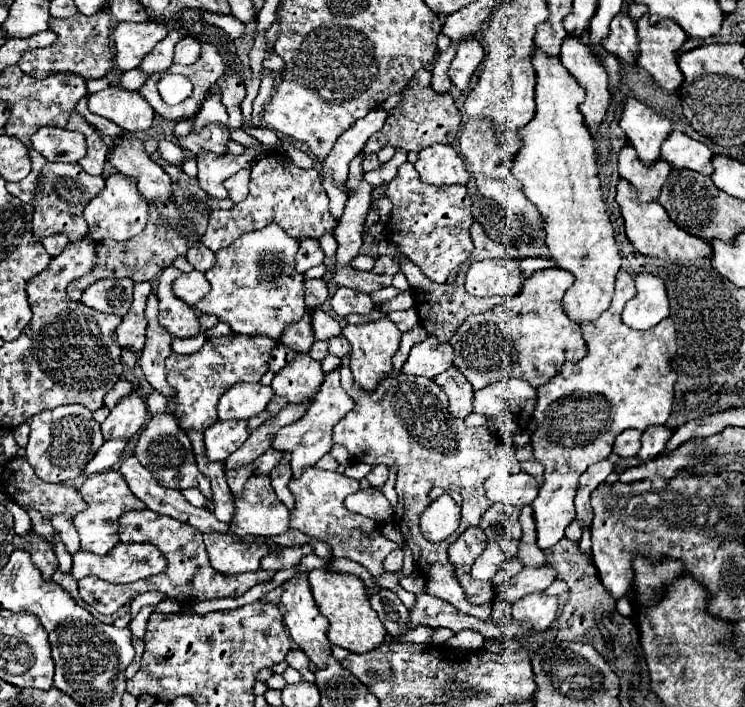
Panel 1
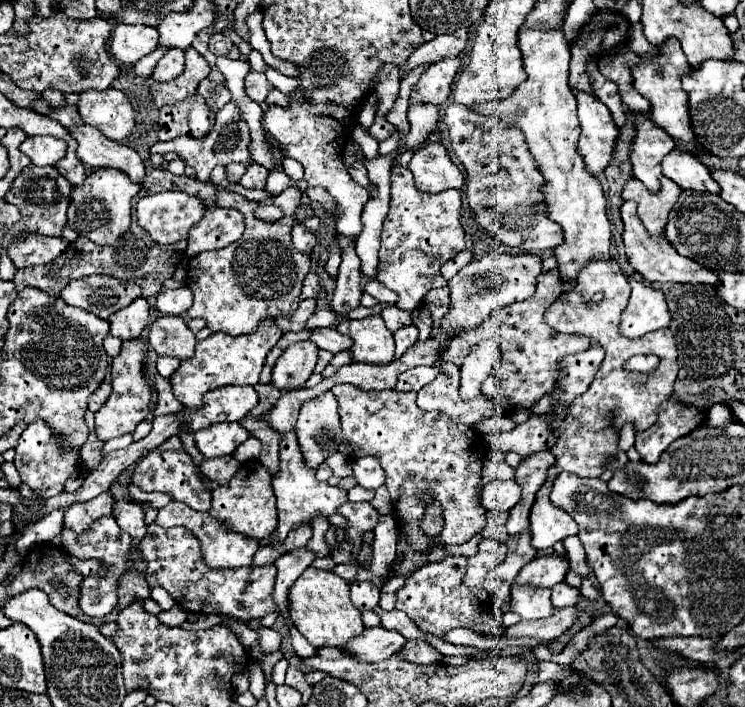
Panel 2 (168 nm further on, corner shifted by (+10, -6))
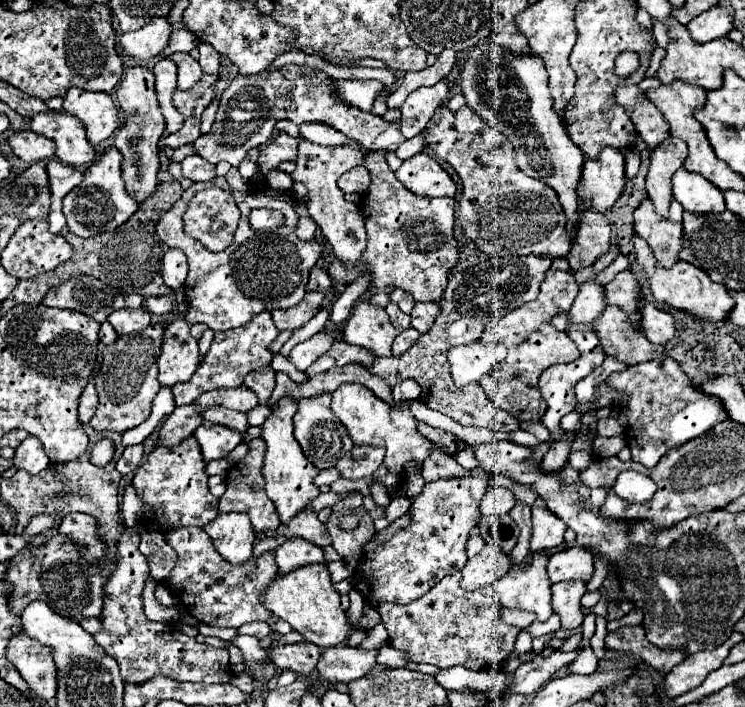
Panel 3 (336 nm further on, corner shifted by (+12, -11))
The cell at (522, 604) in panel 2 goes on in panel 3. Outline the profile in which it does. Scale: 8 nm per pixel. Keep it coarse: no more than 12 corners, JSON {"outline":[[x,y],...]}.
{"outline":[[546,553],[498,581],[500,603],[552,617]]}

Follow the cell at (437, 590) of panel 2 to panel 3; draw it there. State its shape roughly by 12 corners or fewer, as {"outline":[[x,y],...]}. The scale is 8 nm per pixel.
{"outline":[[446,575],[378,607],[414,663],[500,669],[518,627],[496,589]]}

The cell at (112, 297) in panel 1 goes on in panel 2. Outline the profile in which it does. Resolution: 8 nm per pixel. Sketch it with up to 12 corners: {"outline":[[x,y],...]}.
{"outline":[[112,276],[72,280],[60,298],[104,320],[142,296]]}

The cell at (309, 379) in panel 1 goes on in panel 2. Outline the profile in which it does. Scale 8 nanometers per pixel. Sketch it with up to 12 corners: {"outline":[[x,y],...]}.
{"outline":[[310,340],[290,344],[274,366],[280,390],[304,386],[318,348]]}

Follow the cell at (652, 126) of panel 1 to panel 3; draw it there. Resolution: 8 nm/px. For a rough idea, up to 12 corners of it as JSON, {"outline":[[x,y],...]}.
{"outline":[[668,137],[650,153],[646,191],[668,215],[670,177],[686,159],[686,143]]}

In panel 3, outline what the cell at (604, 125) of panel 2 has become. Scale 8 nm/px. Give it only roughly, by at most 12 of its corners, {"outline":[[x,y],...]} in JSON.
{"outline":[[624,155],[584,157],[578,197],[606,213],[624,189]]}

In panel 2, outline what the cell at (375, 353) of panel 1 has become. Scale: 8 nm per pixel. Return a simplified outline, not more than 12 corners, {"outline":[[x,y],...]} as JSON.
{"outline":[[380,314],[340,322],[354,362],[394,360],[394,338]]}

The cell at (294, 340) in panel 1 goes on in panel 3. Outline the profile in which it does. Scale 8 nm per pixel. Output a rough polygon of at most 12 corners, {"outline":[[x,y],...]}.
{"outline":[[310,291],[284,311],[272,311],[280,331],[304,327],[322,307],[324,293]]}

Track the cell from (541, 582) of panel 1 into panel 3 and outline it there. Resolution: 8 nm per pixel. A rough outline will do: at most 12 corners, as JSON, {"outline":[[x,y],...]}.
{"outline":[[584,547],[550,555],[552,583],[590,581],[594,555]]}

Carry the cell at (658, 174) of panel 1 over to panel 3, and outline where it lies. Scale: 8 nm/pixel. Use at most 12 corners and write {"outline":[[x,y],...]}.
{"outline":[[652,201],[634,209],[634,231],[644,237],[660,267],[672,267],[680,251],[682,205],[668,217]]}

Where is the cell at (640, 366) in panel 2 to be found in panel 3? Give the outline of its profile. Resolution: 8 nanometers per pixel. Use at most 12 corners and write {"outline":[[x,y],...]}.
{"outline":[[670,357],[608,385],[630,395],[624,439],[654,467],[728,417]]}

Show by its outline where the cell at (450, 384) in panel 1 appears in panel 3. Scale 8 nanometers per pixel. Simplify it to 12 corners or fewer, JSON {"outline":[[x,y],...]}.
{"outline":[[488,259],[450,275],[446,305],[404,355],[374,359],[390,387],[416,379],[460,425],[516,431],[446,353],[536,299],[552,261]]}

